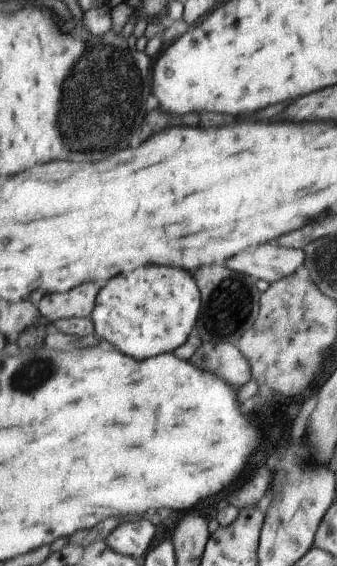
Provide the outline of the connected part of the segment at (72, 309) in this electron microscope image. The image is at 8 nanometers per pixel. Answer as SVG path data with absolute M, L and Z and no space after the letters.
M84 283L74 287L74 291L48 295L38 304L41 315L54 324L57 320L70 317L90 317L100 287L96 283Z

